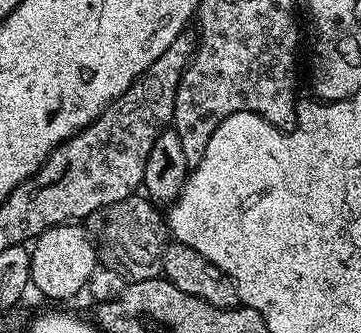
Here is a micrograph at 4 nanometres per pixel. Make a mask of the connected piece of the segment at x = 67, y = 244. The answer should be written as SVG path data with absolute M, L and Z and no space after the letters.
M77 222L62 223L33 240L30 251L30 282L33 290L50 299L70 299L86 287L86 282L100 267L100 251L85 226Z

